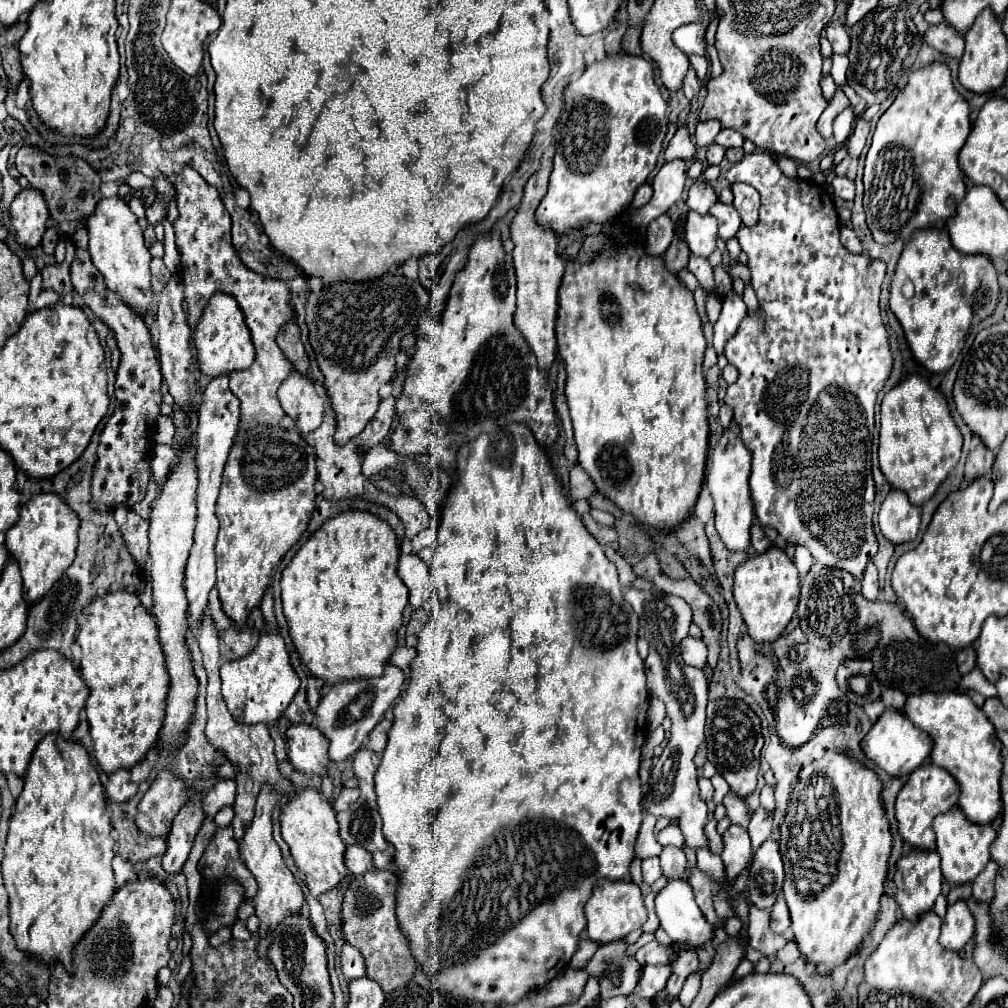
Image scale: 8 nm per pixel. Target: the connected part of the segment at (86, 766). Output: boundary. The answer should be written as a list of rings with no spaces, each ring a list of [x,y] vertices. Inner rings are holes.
[[[49,733],[39,741],[31,755],[31,763],[23,777],[25,787],[15,803],[11,817],[3,879],[11,899],[11,933],[17,947],[29,951],[43,961],[57,959],[71,971],[73,945],[83,937],[83,931],[95,923],[99,911],[107,905],[115,891],[111,861],[115,857],[115,841],[111,839],[111,821],[105,817],[105,795],[99,781],[99,773],[91,763],[89,751],[75,739],[63,739],[59,733]]]

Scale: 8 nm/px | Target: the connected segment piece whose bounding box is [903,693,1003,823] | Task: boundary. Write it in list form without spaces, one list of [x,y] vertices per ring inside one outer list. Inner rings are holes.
[[[923,693],[907,699],[903,713],[933,739],[931,763],[947,769],[961,787],[959,807],[973,823],[991,823],[1003,813],[1001,743],[985,713],[963,693]]]

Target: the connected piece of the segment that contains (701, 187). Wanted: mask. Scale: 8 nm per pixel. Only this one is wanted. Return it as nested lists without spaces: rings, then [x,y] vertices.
[[[697,179],[689,189],[689,199],[687,199],[689,209],[697,211],[699,215],[707,215],[715,203],[717,203],[717,195],[713,187],[707,181]]]

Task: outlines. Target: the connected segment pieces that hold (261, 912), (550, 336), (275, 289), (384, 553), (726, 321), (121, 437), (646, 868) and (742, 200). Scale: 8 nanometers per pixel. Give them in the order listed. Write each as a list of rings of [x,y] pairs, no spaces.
[[[263,783],[263,789],[259,793],[255,819],[247,827],[243,839],[239,841],[239,855],[241,855],[243,863],[247,865],[247,869],[255,875],[255,879],[259,883],[259,893],[255,895],[255,915],[261,919],[259,935],[263,939],[259,943],[259,953],[265,959],[267,959],[267,939],[265,939],[267,927],[275,927],[275,923],[279,923],[279,919],[283,919],[291,911],[299,911],[301,905],[303,905],[303,891],[301,891],[299,883],[295,881],[293,873],[289,871],[289,867],[285,865],[285,859],[281,855],[281,847],[273,839],[273,819],[271,819],[271,815],[273,815],[273,809],[279,805],[281,797],[283,795],[279,791],[275,791],[267,783]]]
[[[553,149],[547,151],[547,155],[541,159],[541,169],[527,181],[523,201],[511,223],[511,239],[515,243],[513,263],[517,275],[517,311],[513,315],[513,323],[515,329],[529,343],[541,371],[547,371],[555,361],[557,347],[555,347],[553,325],[557,317],[557,289],[565,269],[565,263],[557,255],[557,235],[553,231],[543,231],[543,227],[535,221],[535,211],[547,193],[547,181],[551,169],[553,169]]]
[[[185,165],[181,173],[175,175],[173,183],[177,189],[179,209],[179,219],[175,221],[175,239],[181,251],[181,279],[185,283],[185,299],[189,303],[187,323],[191,331],[195,331],[207,301],[217,291],[231,293],[235,299],[239,299],[239,307],[249,325],[257,357],[249,369],[231,372],[229,385],[241,401],[241,421],[247,423],[247,427],[257,427],[263,423],[277,425],[285,415],[277,399],[277,389],[293,371],[293,365],[275,343],[277,331],[287,323],[287,319],[293,317],[289,289],[283,281],[263,277],[243,265],[231,243],[231,219],[217,189],[207,185],[191,165]]]
[[[351,509],[327,519],[283,569],[281,597],[291,639],[307,669],[323,679],[325,685],[383,673],[383,663],[389,661],[397,647],[397,633],[403,623],[401,613],[409,597],[405,583],[397,575],[399,557],[397,535],[389,523],[369,511]]]
[[[727,293],[723,299],[723,311],[719,321],[715,323],[715,337],[713,337],[713,349],[717,355],[723,355],[725,343],[737,333],[741,321],[747,317],[747,309],[743,299],[737,293]]]
[[[77,249],[75,259],[71,263],[71,283],[73,289],[83,297],[83,301],[91,307],[91,311],[109,325],[111,331],[117,335],[117,347],[121,351],[121,365],[117,369],[117,381],[115,381],[115,411],[109,417],[99,449],[97,449],[97,465],[95,465],[95,479],[91,485],[93,503],[99,509],[113,509],[115,505],[135,505],[145,497],[147,481],[149,481],[149,443],[151,443],[151,427],[149,419],[153,413],[153,423],[159,415],[161,405],[161,381],[163,375],[159,371],[157,351],[151,343],[149,329],[143,323],[143,317],[127,303],[121,301],[121,297],[111,291],[105,285],[103,275],[95,271],[95,265],[91,263],[91,255],[85,249]]]
[[[657,857],[645,859],[645,861],[643,861],[643,881],[645,881],[647,885],[653,885],[659,877],[661,877],[661,865],[659,865],[659,859],[657,859]]]
[[[733,183],[733,195],[735,195],[735,209],[739,211],[745,227],[755,227],[757,223],[757,211],[759,211],[759,193],[747,185],[747,183]]]

